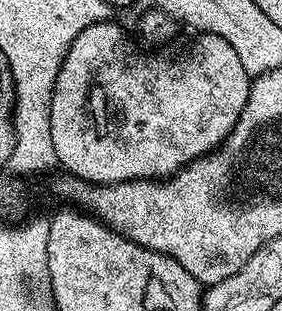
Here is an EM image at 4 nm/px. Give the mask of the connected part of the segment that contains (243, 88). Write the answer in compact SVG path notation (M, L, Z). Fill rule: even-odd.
M116 20L90 24L82 32L78 32L78 38L74 44L70 44L70 52L66 52L66 60L62 60L62 68L58 72L58 80L54 84L54 96L50 104L50 136L54 136L54 152L57 163L69 174L75 174L77 178L85 178L87 182L98 182L100 185L114 184L115 182L129 182L139 178L164 180L181 170L183 166L189 166L194 159L216 149L224 138L232 131L242 108L246 106L246 100L252 87L252 78L242 68L242 60L238 52L234 52L231 44L226 44L222 36L206 34L203 32L195 35L193 42L185 44L181 50L164 50L161 54L143 54L136 50L134 43L128 39L128 34L116 23Z

